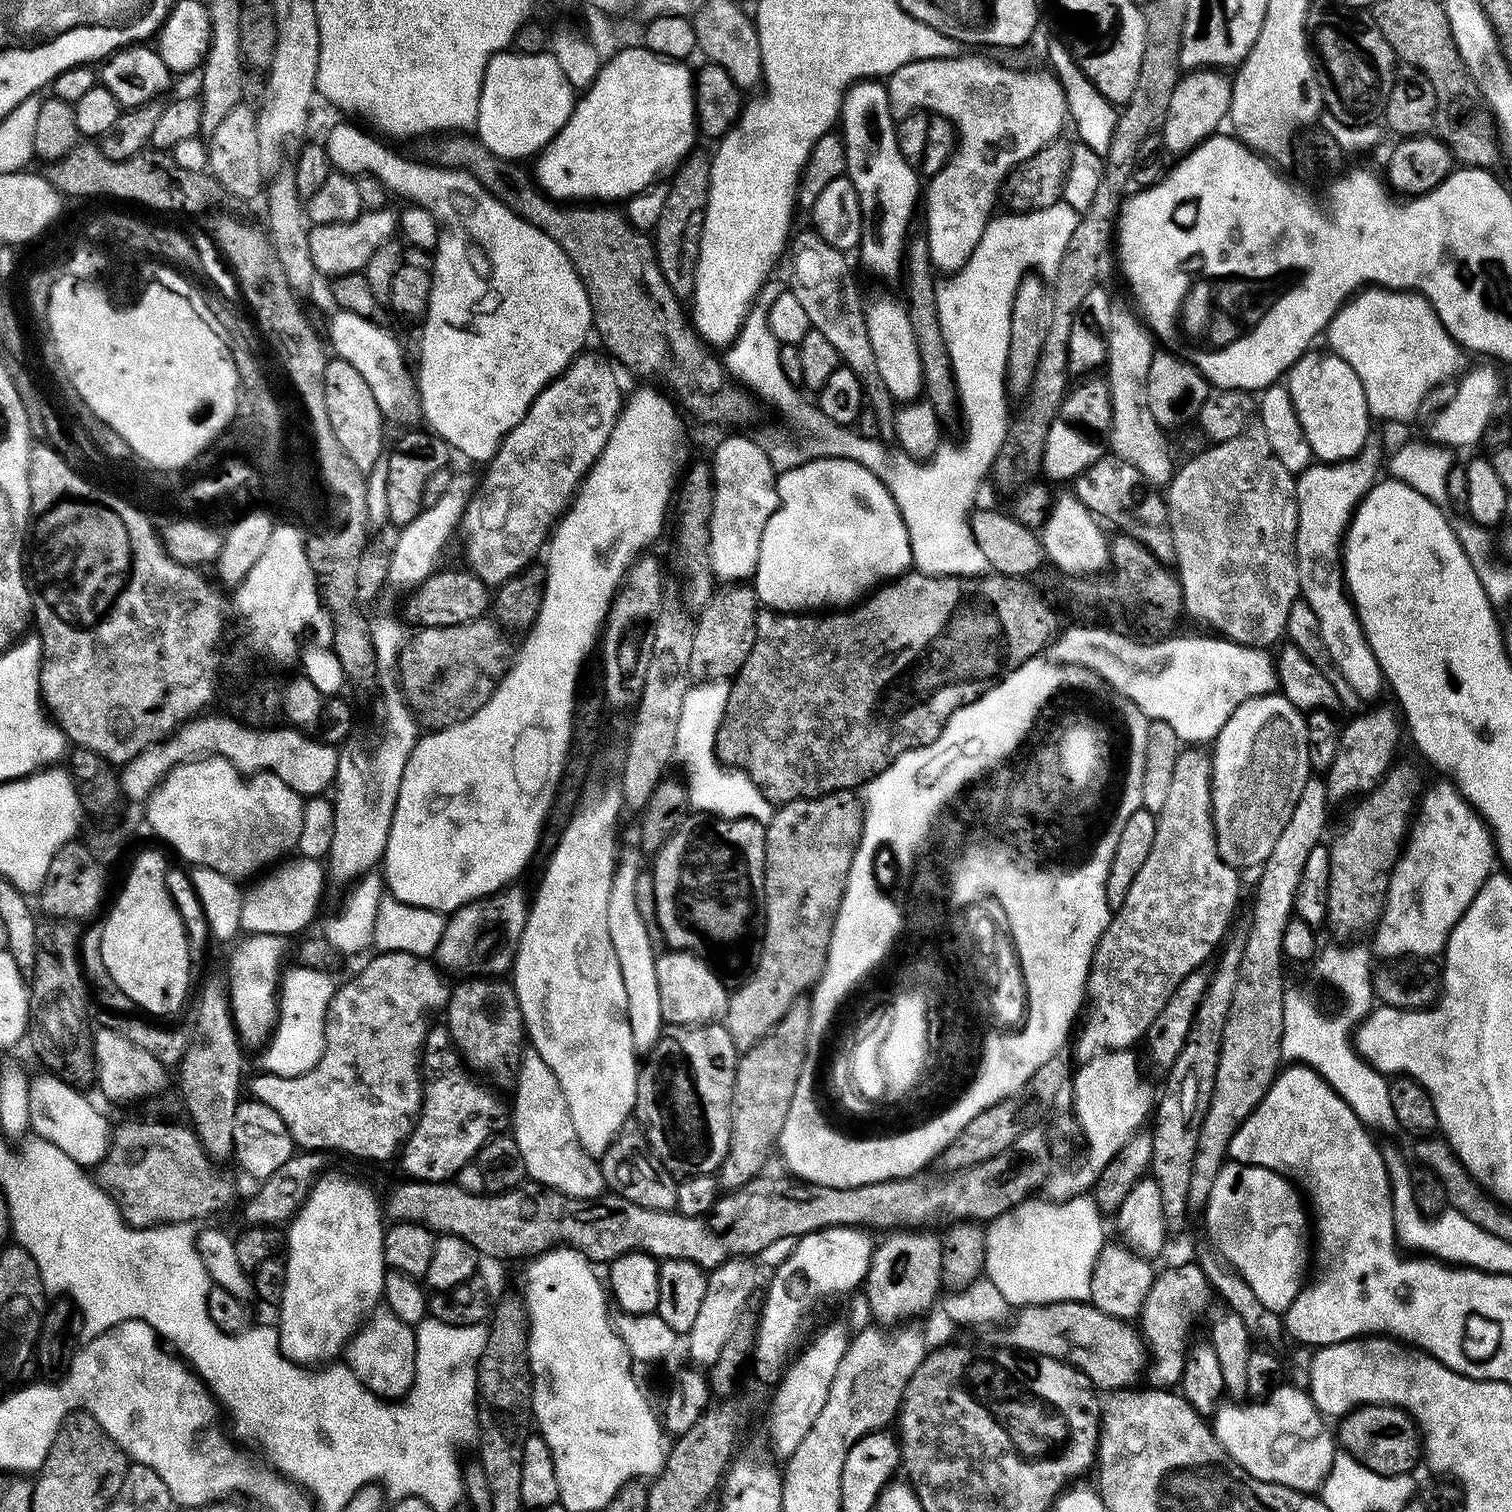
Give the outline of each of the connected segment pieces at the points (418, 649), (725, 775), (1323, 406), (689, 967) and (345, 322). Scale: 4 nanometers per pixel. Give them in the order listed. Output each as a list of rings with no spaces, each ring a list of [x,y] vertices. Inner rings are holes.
[[[481,618],[462,622],[458,626],[438,626],[420,628],[417,636],[407,641],[400,650],[398,669],[400,668],[399,691],[407,705],[412,709],[417,725],[424,730],[439,730],[460,724],[470,718],[494,694],[497,684],[510,667],[508,640],[505,629],[492,618]]]
[[[725,679],[701,681],[691,685],[682,700],[681,717],[678,718],[675,754],[673,759],[679,765],[688,760],[683,771],[688,775],[686,791],[693,809],[713,816],[750,818],[767,825],[772,820],[774,806],[760,793],[756,783],[744,769],[720,763],[716,754],[716,736],[727,715],[731,696],[731,683]]]
[[[1316,351],[1305,352],[1292,364],[1286,387],[1313,457],[1321,463],[1336,463],[1356,456],[1367,444],[1370,413],[1353,367],[1336,353]]]
[[[668,950],[665,953],[657,957],[655,968],[655,976],[658,978],[659,1006],[664,1022],[670,1026],[693,1027],[713,1021],[721,1008],[727,1005],[730,995],[723,979],[707,961],[690,952]]]
[[[335,309],[328,322],[328,344],[339,359],[349,362],[354,370],[358,370],[366,384],[370,386],[374,400],[381,412],[386,416],[394,414],[412,418],[419,415],[418,392],[413,375],[405,367],[404,352],[399,342],[377,321],[362,318],[361,315],[349,311]]]

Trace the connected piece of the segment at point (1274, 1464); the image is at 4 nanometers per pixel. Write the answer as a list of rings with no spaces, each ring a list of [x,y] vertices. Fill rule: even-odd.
[[[1274,1387],[1266,1399],[1250,1402],[1246,1408],[1240,1402],[1232,1402],[1232,1405],[1228,1405],[1228,1402],[1221,1403],[1212,1418],[1213,1433],[1230,1459],[1254,1478],[1262,1482],[1281,1484],[1295,1492],[1319,1493],[1326,1474],[1330,1474],[1330,1466],[1338,1451],[1337,1437],[1332,1428],[1328,1429],[1329,1421],[1317,1410],[1316,1403],[1303,1387],[1288,1388],[1285,1392],[1281,1388]]]

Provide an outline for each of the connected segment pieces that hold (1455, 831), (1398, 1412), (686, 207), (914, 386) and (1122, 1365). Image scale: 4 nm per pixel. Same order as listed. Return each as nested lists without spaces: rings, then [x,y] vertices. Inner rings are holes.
[[[1447,778],[1423,789],[1406,843],[1390,874],[1384,909],[1371,933],[1372,948],[1383,959],[1436,958],[1448,946],[1454,926],[1493,875],[1494,841],[1475,808]]]
[[[1390,1404],[1361,1405],[1347,1413],[1339,1424],[1340,1430],[1338,1428],[1336,1434],[1341,1447],[1375,1473],[1387,1475],[1394,1471],[1406,1474],[1413,1471],[1416,1464],[1419,1465],[1422,1437],[1415,1420],[1404,1409]]]
[[[699,150],[685,156],[671,177],[666,203],[662,206],[662,214],[658,214],[654,229],[656,265],[666,278],[670,290],[678,298],[691,297],[694,290],[696,263],[700,257],[700,239],[704,229],[704,212],[710,198],[713,167],[713,161],[709,157],[707,160]]]
[[[880,298],[865,309],[866,326],[880,377],[897,403],[915,401],[923,391],[920,354],[907,309],[890,298]]]
[[[1058,1301],[1048,1305],[1021,1307],[1003,1329],[1009,1349],[1033,1357],[1049,1356],[1074,1366],[1090,1380],[1093,1388],[1128,1390],[1146,1368],[1143,1335],[1131,1323],[1116,1319],[1085,1301]]]

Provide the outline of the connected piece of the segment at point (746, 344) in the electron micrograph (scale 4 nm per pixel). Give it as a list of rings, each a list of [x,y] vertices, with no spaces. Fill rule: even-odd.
[[[1066,203],[1055,204],[1054,206],[1046,206],[1042,210],[1034,210],[1033,212],[1012,212],[1007,214],[1008,216],[1000,216],[1000,214],[993,215],[992,219],[988,221],[988,225],[984,227],[984,233],[982,238],[978,242],[978,246],[974,246],[974,252],[970,254],[968,261],[966,261],[959,270],[951,273],[944,281],[940,280],[935,285],[936,287],[936,304],[937,304],[937,316],[938,322],[941,324],[942,338],[945,340],[946,350],[949,352],[949,360],[952,363],[953,378],[956,384],[956,394],[959,400],[958,408],[962,413],[962,420],[964,416],[964,424],[968,427],[968,441],[965,444],[960,445],[958,448],[954,444],[947,444],[947,442],[941,442],[937,446],[937,450],[931,459],[927,459],[923,462],[919,460],[909,459],[907,453],[901,450],[892,450],[890,453],[889,445],[886,445],[870,438],[866,438],[862,433],[853,430],[851,427],[843,424],[836,424],[830,418],[826,418],[826,414],[820,411],[819,407],[815,403],[807,404],[806,401],[800,397],[801,389],[794,383],[790,377],[784,373],[784,364],[780,361],[780,350],[782,350],[782,344],[777,341],[774,334],[771,333],[768,320],[770,308],[774,305],[776,298],[789,291],[789,283],[779,276],[771,277],[760,288],[759,294],[756,296],[755,302],[752,304],[751,311],[748,312],[747,318],[744,320],[744,324],[740,327],[740,333],[735,338],[735,341],[727,345],[725,356],[722,356],[722,363],[731,379],[739,382],[757,401],[762,402],[765,400],[772,408],[777,408],[798,431],[801,432],[804,437],[801,440],[791,440],[788,436],[772,436],[768,441],[763,441],[762,447],[766,455],[768,455],[768,461],[772,463],[772,471],[779,474],[786,470],[794,470],[798,466],[802,466],[807,460],[849,460],[850,462],[858,462],[862,466],[866,466],[866,470],[870,470],[870,474],[874,474],[880,481],[888,488],[888,493],[894,498],[894,502],[898,506],[898,510],[902,514],[904,519],[904,525],[908,531],[908,537],[910,538],[910,550],[912,551],[912,563],[915,571],[922,572],[924,574],[930,574],[931,576],[983,576],[989,571],[988,563],[986,562],[986,554],[982,554],[982,550],[978,547],[978,542],[974,542],[974,534],[972,533],[972,525],[970,523],[970,517],[974,511],[974,505],[972,505],[972,499],[976,496],[976,491],[980,488],[980,483],[986,480],[986,477],[992,471],[992,463],[994,458],[998,458],[998,450],[1002,450],[1002,442],[1006,438],[1008,433],[1008,425],[1010,423],[1010,412],[1007,412],[1009,401],[1005,399],[1006,392],[1004,389],[1004,378],[1002,375],[1002,365],[1006,360],[1006,354],[1008,353],[1008,347],[1010,346],[1010,314],[1012,313],[1012,303],[1014,302],[1014,294],[1018,290],[1020,285],[1020,279],[1023,276],[1029,275],[1031,270],[1035,270],[1041,277],[1051,278],[1055,276],[1058,270],[1058,262],[1062,262],[1062,254],[1066,254],[1066,245],[1070,243],[1070,234],[1074,234],[1074,226],[1078,219],[1078,213],[1072,209]]]

